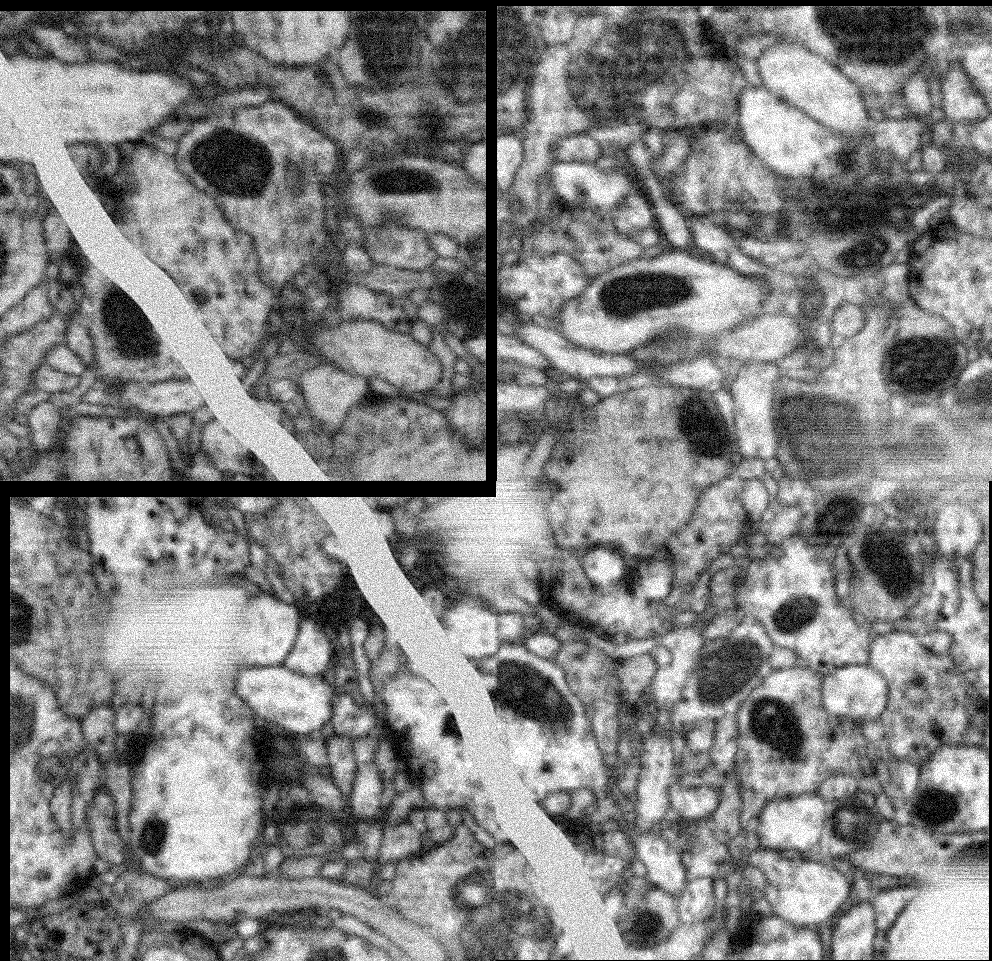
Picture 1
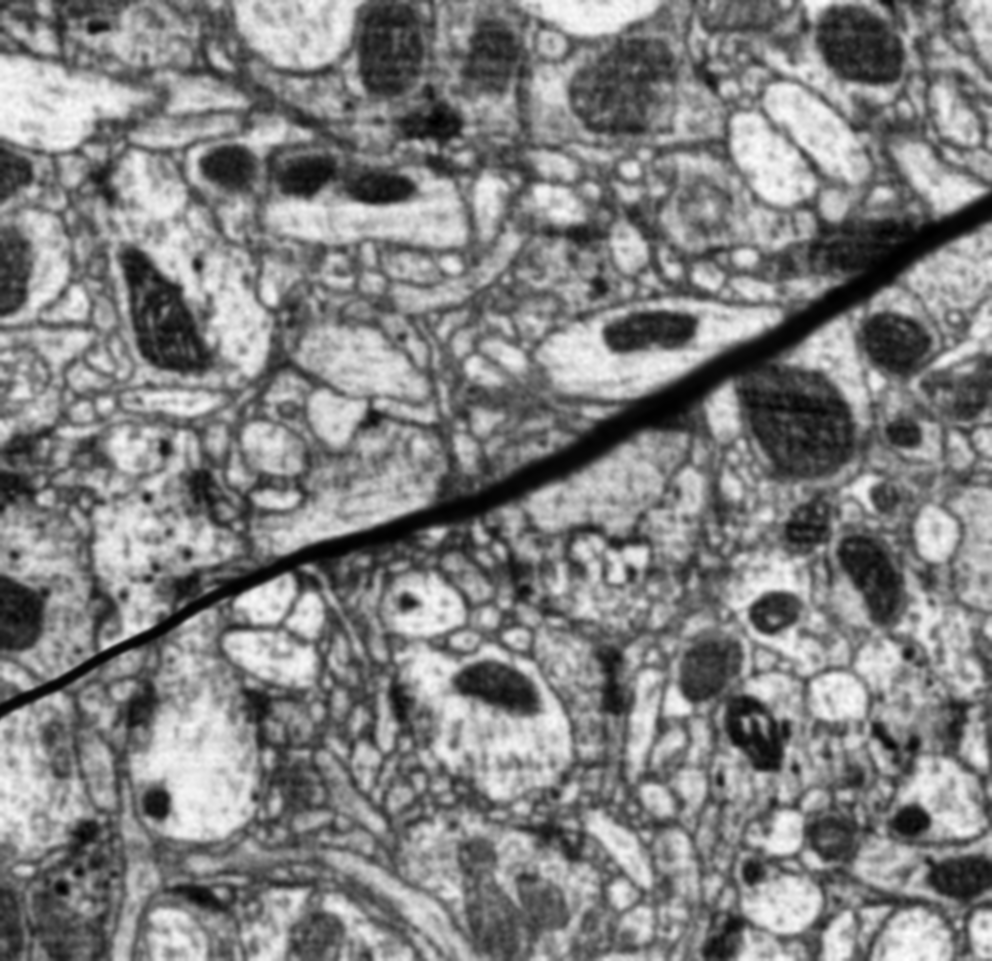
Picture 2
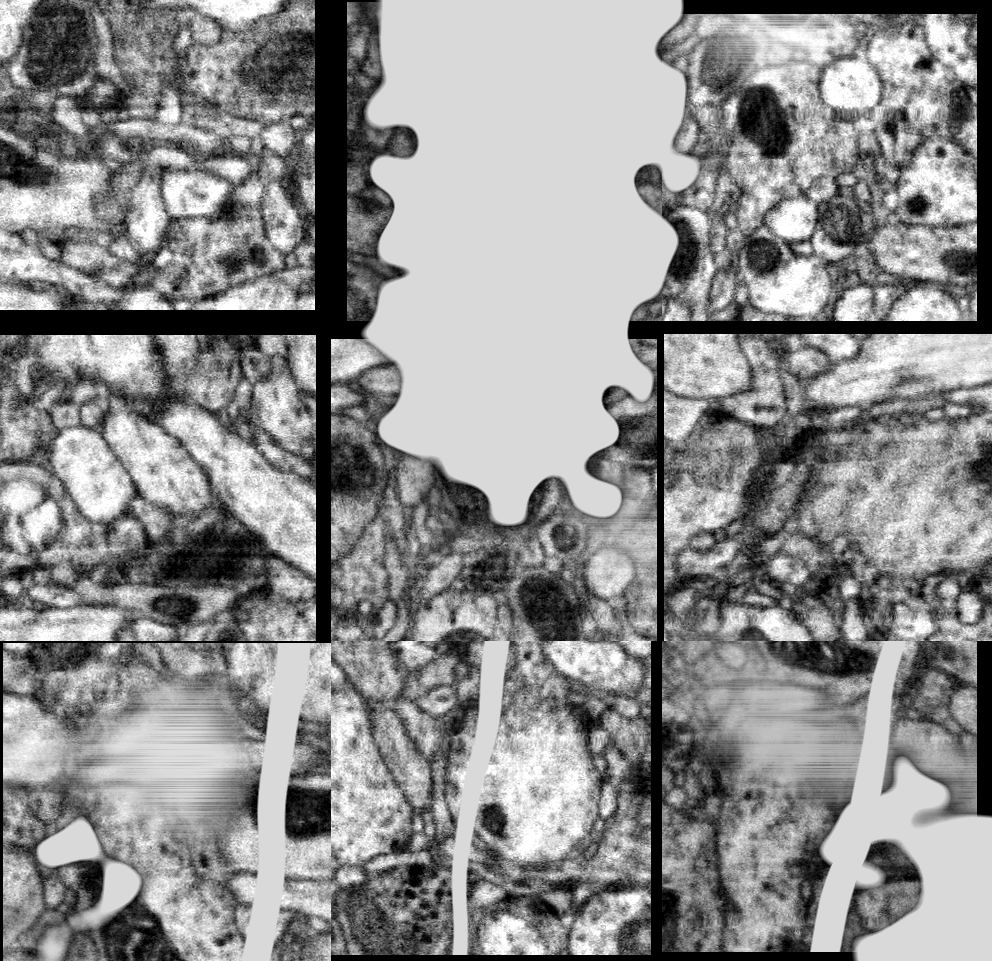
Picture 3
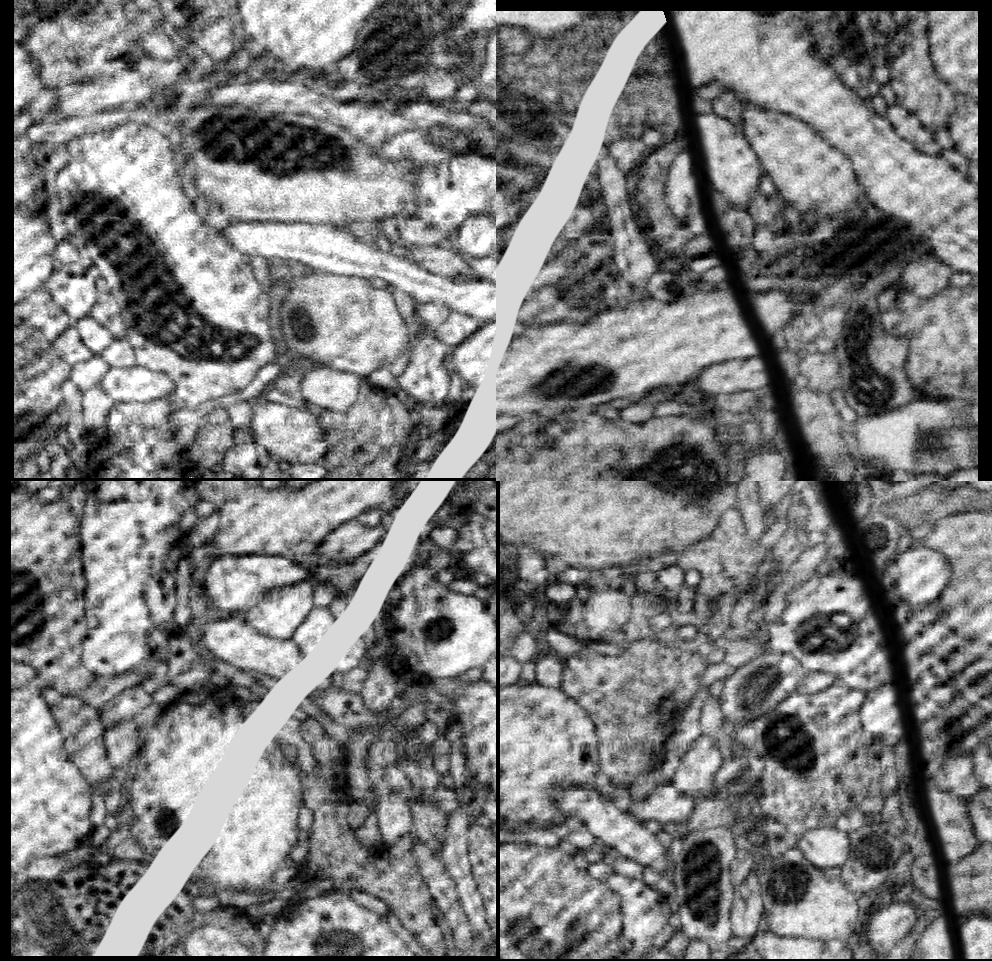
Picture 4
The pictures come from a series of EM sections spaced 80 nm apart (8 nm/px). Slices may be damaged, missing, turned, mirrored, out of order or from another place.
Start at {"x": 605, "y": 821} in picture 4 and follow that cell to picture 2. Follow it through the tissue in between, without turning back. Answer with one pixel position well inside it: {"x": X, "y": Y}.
{"x": 623, "y": 845}

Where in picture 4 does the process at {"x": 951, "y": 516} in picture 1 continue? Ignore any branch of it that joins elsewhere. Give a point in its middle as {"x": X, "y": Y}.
{"x": 922, "y": 574}

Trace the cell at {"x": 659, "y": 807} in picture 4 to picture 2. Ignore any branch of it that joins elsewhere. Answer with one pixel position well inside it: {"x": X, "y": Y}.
{"x": 658, "y": 799}

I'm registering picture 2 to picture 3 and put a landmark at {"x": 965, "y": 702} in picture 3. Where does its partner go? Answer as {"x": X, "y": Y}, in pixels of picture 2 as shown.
{"x": 318, "y": 407}

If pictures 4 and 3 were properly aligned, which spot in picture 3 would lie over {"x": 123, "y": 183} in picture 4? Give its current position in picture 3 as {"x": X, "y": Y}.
{"x": 107, "y": 837}

